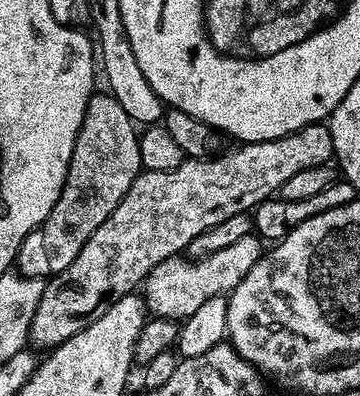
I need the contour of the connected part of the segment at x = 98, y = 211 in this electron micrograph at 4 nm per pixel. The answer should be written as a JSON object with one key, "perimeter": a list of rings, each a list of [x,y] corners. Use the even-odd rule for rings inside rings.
{"perimeter":[[[96,92],[89,99],[89,107],[85,107],[85,119],[69,159],[67,178],[57,203],[53,203],[55,217],[47,217],[51,221],[51,225],[46,225],[45,240],[51,275],[65,271],[69,263],[81,255],[81,247],[89,243],[89,235],[93,235],[93,231],[113,215],[117,203],[125,199],[129,187],[133,187],[133,179],[139,177],[142,169],[135,122],[125,115],[125,107],[121,107],[110,92]]]}

